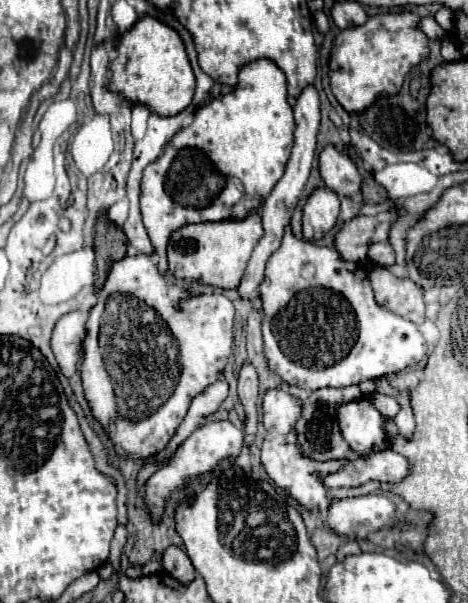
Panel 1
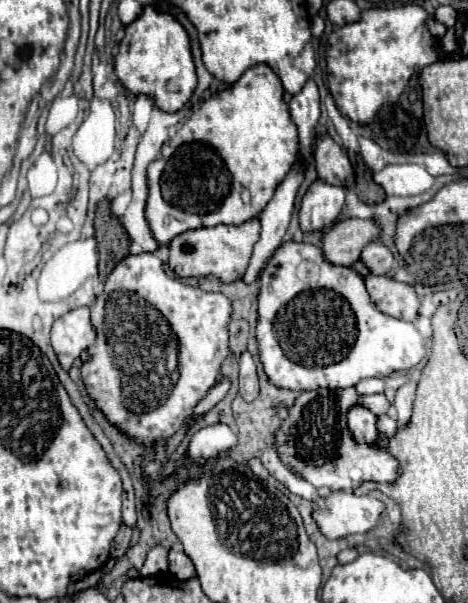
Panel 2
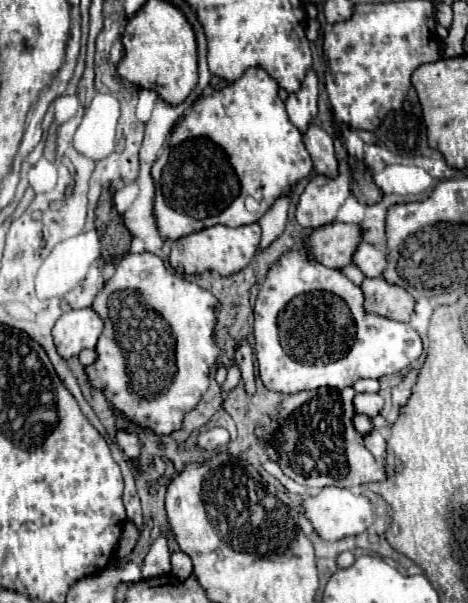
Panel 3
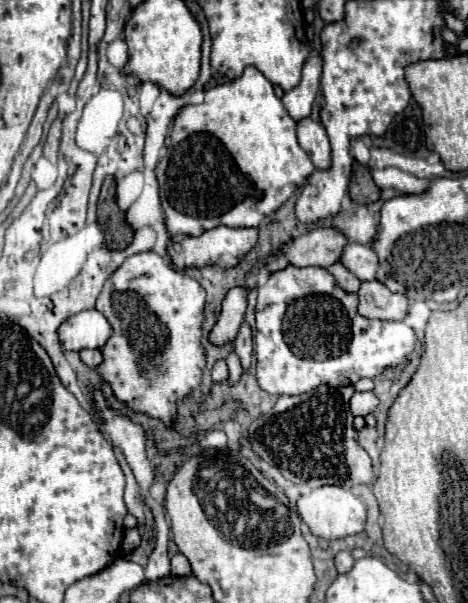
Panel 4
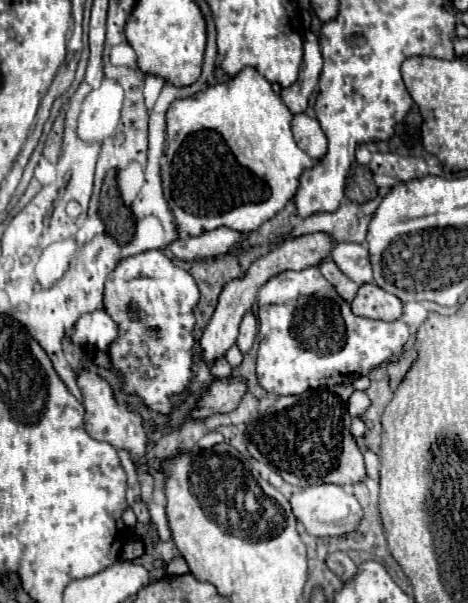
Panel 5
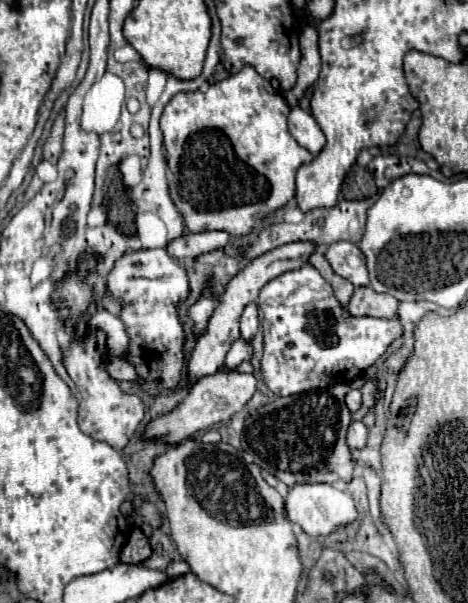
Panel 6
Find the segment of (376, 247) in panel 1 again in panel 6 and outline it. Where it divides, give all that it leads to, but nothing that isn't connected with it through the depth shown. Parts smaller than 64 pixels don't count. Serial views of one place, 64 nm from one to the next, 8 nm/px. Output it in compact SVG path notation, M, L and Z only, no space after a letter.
M334 242L324 252L332 270L350 280L354 286L368 286L368 272L364 264L364 254L352 242Z

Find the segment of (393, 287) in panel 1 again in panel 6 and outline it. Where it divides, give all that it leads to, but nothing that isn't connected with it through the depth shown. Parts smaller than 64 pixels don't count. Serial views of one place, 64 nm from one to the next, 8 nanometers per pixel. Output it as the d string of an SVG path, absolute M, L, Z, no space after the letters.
M370 286L356 288L346 310L350 316L372 316L372 318L394 318L398 300L388 294L378 294Z

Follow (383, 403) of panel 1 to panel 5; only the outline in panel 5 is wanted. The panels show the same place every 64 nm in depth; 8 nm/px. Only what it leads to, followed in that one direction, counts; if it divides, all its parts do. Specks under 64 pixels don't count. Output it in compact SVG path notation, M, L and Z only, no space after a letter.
M354 390L354 392L352 392L352 396L350 396L350 400L348 400L348 410L350 410L350 416L354 418L354 416L362 414L368 406L370 406L370 400L368 400L366 392L358 392L358 390Z

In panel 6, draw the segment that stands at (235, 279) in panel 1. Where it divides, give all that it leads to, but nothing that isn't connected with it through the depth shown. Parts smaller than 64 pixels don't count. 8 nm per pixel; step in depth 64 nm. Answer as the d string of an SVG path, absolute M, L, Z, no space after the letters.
M188 232L168 244L168 254L174 258L196 258L200 254L224 248L230 236L226 232Z

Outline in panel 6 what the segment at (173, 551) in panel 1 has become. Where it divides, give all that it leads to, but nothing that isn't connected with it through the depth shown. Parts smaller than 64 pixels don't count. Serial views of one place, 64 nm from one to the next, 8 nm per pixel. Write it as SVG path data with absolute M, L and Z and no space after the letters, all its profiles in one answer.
M184 560L170 562L168 568L166 568L166 574L168 574L170 580L172 580L172 578L178 578L178 576L184 576L184 574L188 574L188 572L190 572L190 566L188 566Z

